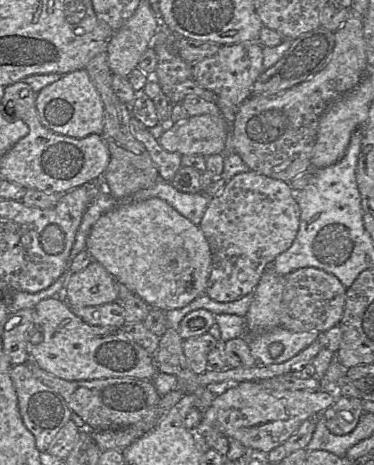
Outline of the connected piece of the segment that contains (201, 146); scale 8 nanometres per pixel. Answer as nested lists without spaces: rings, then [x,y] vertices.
[[[211,115],[188,117],[172,124],[159,139],[161,147],[172,153],[202,155],[223,154],[228,129],[225,121]]]

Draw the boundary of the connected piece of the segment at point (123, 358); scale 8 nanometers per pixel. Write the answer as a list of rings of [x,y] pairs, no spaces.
[[[53,296],[47,297],[39,301],[34,307],[38,325],[41,327],[42,333],[42,341],[38,344],[31,344],[29,342],[29,353],[32,357],[33,361],[43,370],[65,380],[92,380],[92,379],[100,379],[100,378],[111,378],[111,377],[134,377],[138,379],[149,379],[153,380],[155,375],[158,372],[157,366],[154,361],[154,357],[150,355],[141,345],[135,342],[126,332],[122,330],[122,328],[117,328],[114,326],[94,326],[86,323],[80,317],[75,315],[71,308],[66,304],[66,301],[62,296]]]

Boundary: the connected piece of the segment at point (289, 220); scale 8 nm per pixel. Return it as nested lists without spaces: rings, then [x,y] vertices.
[[[254,171],[233,176],[210,200],[199,224],[211,252],[206,294],[217,302],[232,302],[252,293],[266,264],[292,245],[299,222],[300,208],[289,183]]]

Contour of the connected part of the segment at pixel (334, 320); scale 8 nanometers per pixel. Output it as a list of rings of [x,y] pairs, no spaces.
[[[315,267],[297,269],[284,276],[281,303],[281,327],[293,332],[324,332],[340,323],[343,317],[346,290],[331,273]]]

